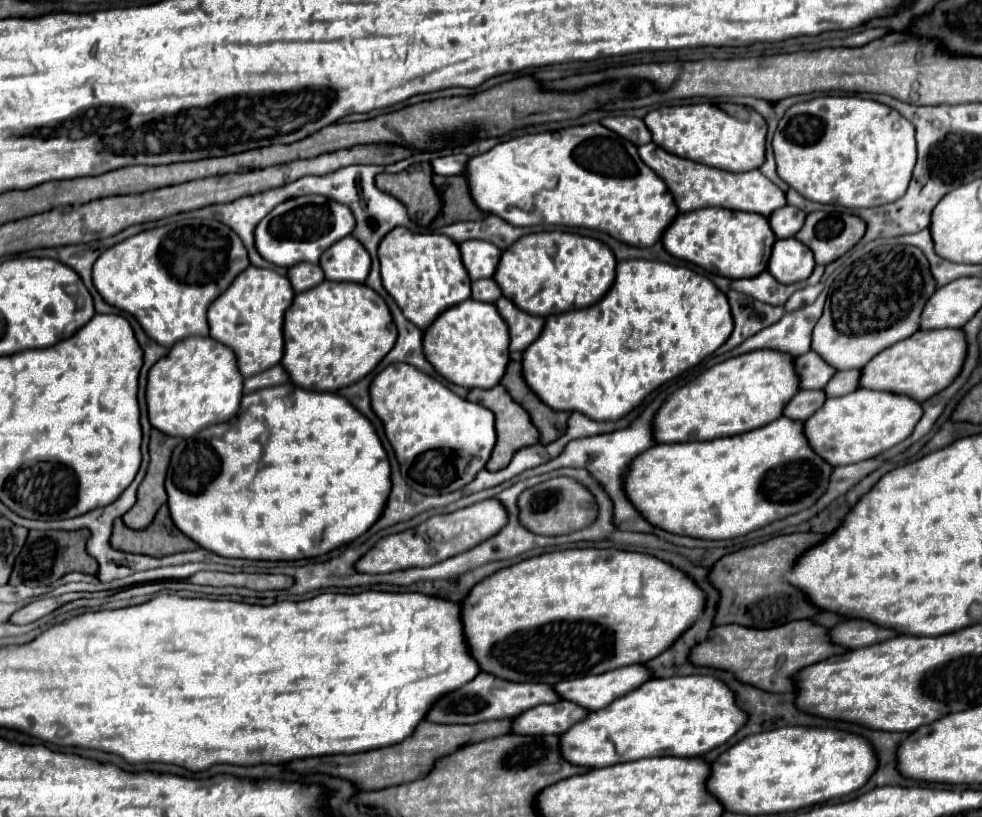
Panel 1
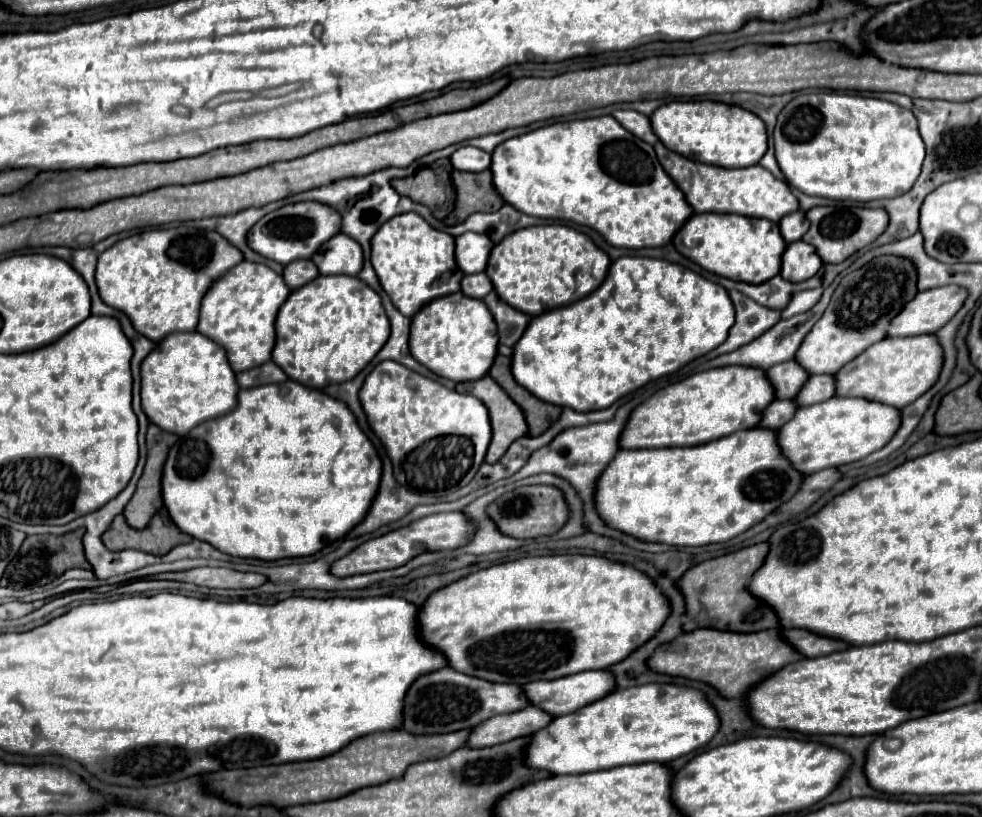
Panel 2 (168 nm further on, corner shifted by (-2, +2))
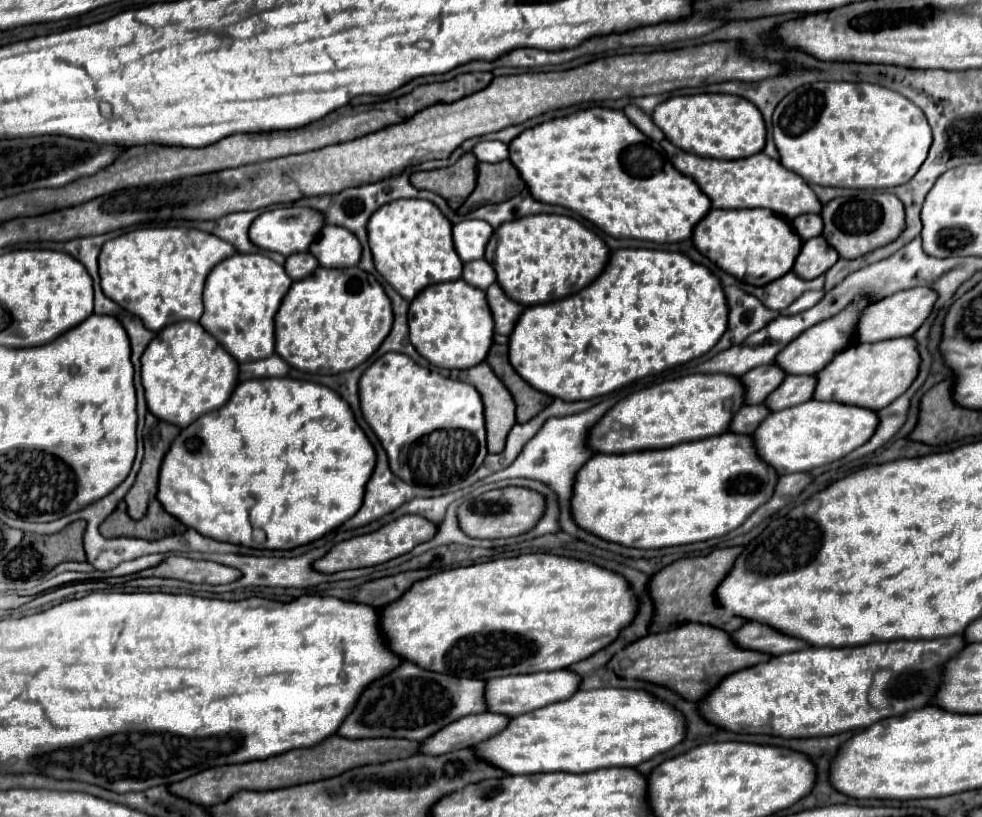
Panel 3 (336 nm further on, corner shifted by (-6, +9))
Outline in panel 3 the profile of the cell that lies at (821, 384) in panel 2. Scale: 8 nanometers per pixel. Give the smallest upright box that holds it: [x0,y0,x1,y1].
[767,375,817,411]

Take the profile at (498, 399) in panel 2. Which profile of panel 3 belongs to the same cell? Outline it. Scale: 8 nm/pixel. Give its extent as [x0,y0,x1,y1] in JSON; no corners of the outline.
[465,361,515,453]

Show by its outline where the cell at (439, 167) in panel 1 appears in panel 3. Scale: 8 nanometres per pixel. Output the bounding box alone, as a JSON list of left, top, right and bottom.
[473,141,507,163]

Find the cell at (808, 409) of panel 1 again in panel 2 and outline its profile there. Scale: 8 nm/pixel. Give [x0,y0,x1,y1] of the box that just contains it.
[757,400,797,428]

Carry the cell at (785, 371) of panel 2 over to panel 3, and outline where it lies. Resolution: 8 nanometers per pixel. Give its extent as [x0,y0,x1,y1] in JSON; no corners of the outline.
[741,365,785,405]

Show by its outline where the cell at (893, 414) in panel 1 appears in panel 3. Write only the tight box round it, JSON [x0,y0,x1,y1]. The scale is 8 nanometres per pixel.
[755,399,879,475]

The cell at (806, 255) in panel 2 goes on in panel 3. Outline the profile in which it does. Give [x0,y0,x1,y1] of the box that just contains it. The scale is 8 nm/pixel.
[793,235,839,279]

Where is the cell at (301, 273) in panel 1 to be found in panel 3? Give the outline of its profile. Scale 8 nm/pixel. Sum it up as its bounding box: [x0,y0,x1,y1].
[285,253,319,281]

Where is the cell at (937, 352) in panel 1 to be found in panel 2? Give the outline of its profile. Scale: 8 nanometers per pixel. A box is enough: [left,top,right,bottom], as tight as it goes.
[835,336,941,408]

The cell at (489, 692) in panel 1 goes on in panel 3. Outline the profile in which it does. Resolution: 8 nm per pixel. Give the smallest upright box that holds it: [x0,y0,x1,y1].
[339,661,485,741]

